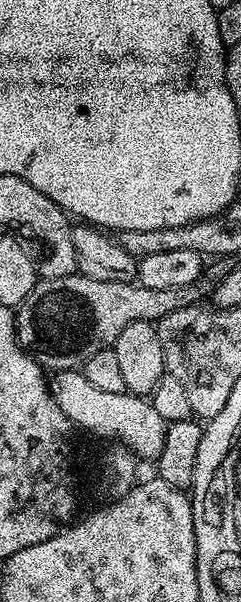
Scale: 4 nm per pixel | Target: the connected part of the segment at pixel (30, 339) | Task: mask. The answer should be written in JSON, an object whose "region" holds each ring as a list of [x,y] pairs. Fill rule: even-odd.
{"region":[[[208,268],[188,286],[172,290],[152,290],[136,282],[99,282],[81,274],[39,279],[28,298],[16,310],[18,342],[43,369],[73,371],[97,351],[111,347],[129,323],[155,323],[174,310],[207,301],[213,297],[222,277],[220,272]]]}

